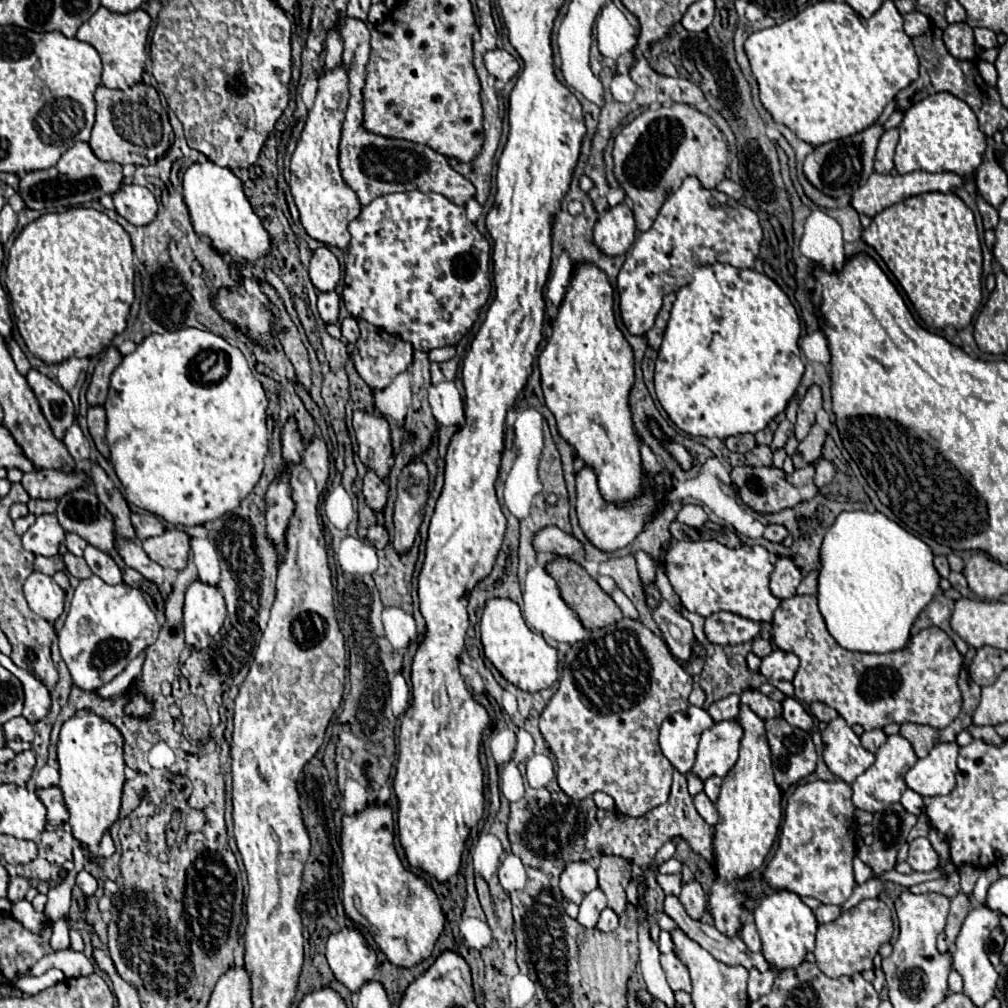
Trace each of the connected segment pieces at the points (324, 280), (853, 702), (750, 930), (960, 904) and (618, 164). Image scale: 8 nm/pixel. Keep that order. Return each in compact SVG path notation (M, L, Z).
M319 246L313 252L311 264L309 264L309 278L311 278L313 286L321 292L335 290L335 286L341 278L341 266L339 266L339 260L335 258L335 254L327 246Z
M791 596L775 610L773 642L777 648L793 652L801 660L793 680L795 698L805 704L823 702L829 708L835 708L849 726L861 724L865 730L873 730L891 722L915 722L941 730L949 726L961 710L957 676L963 656L953 640L937 626L929 626L909 636L907 646L897 652L849 652L829 636L815 596Z
M743 924L743 928L741 928L741 940L745 942L751 952L761 951L761 940L759 940L759 932L757 932L755 924Z
M959 892L953 900L951 900L951 910L949 910L949 918L947 918L947 926L943 930L943 934L937 938L937 948L941 952L949 950L949 944L955 942L957 934L959 934L959 928L967 916L967 912L973 908L973 902L971 902L971 896Z
M671 104L671 106L659 106L655 110L643 110L633 122L623 126L623 130L615 136L613 146L613 174L619 182L619 186L625 190L627 198L631 200L631 210L635 214L637 230L645 232L651 228L653 220L657 218L661 204L675 192L681 182L687 176L695 176L701 180L703 188L715 188L727 172L729 166L729 148L723 140L723 134L719 128L711 122L709 116L701 114L699 110L687 106L687 104Z

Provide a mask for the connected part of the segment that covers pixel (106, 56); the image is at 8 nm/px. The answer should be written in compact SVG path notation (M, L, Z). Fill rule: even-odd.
M101 6L77 32L77 40L83 40L91 44L101 60L103 60L103 86L107 88L119 88L127 90L129 86L141 82L141 74L145 70L145 60L147 60L147 36L149 36L149 26L151 18L145 10L133 10L127 14L111 12L105 6Z

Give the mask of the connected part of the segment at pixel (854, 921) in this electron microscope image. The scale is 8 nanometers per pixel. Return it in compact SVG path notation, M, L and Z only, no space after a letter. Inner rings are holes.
M879 898L875 900L861 900L861 904L845 910L837 920L829 924L819 924L817 928L817 946L815 958L821 972L829 978L839 978L845 974L855 974L873 968L873 956L877 954L879 946L889 942L893 934L893 920L891 910Z

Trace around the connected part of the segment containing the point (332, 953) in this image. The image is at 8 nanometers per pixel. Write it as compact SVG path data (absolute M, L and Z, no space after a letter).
M341 928L339 932L329 934L325 956L335 978L351 992L359 990L375 976L375 952L369 948L365 936L357 928Z

